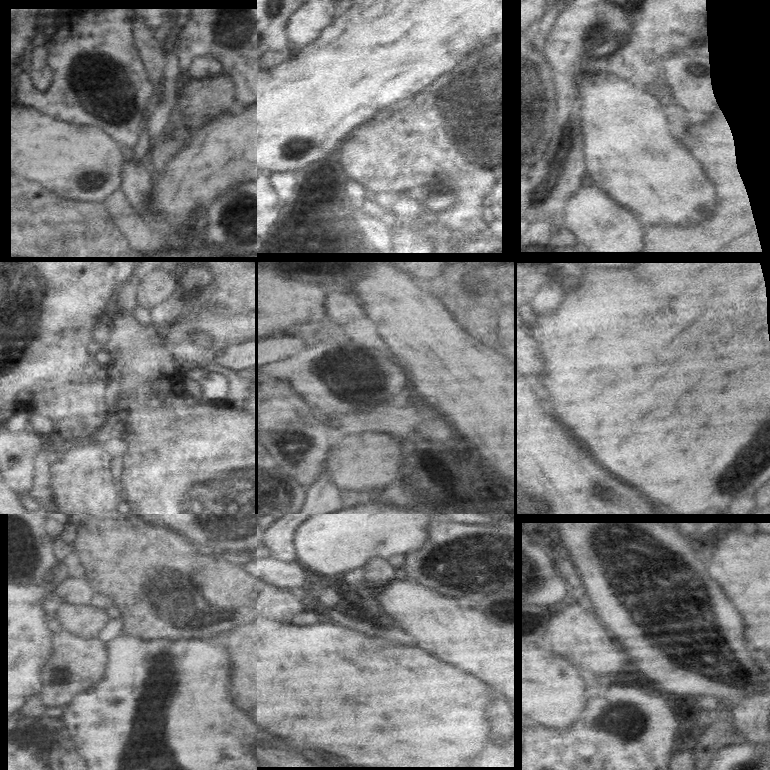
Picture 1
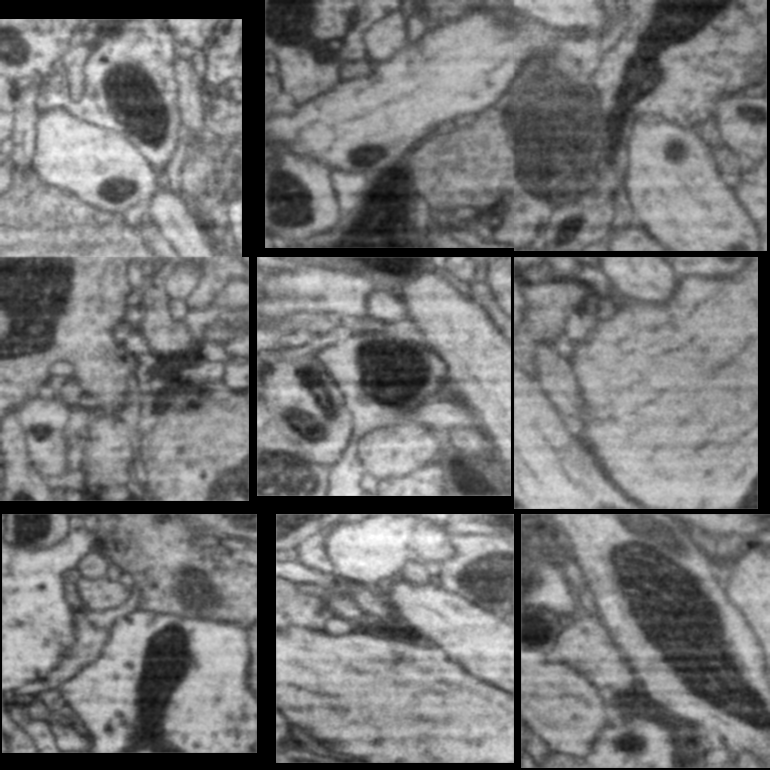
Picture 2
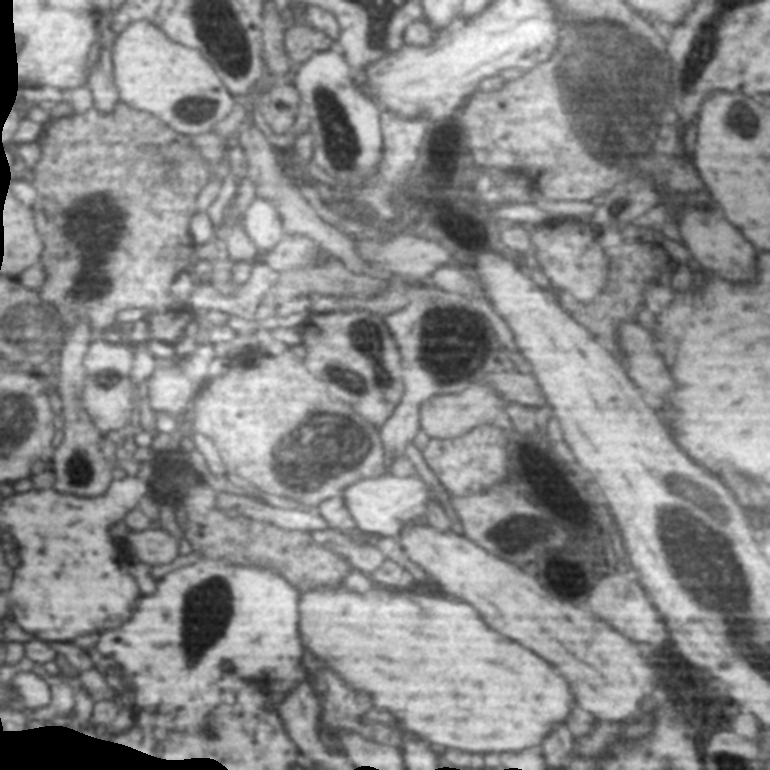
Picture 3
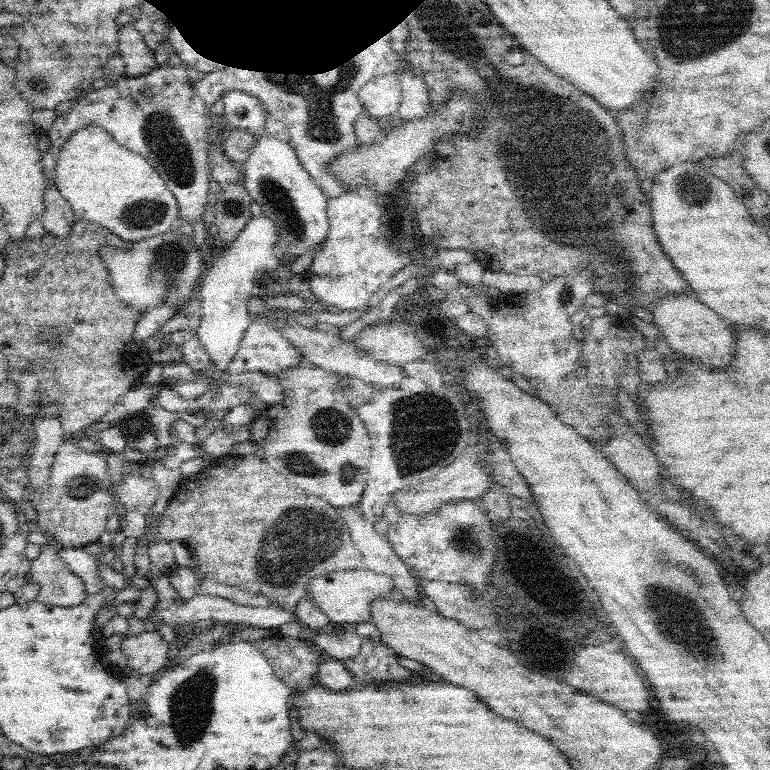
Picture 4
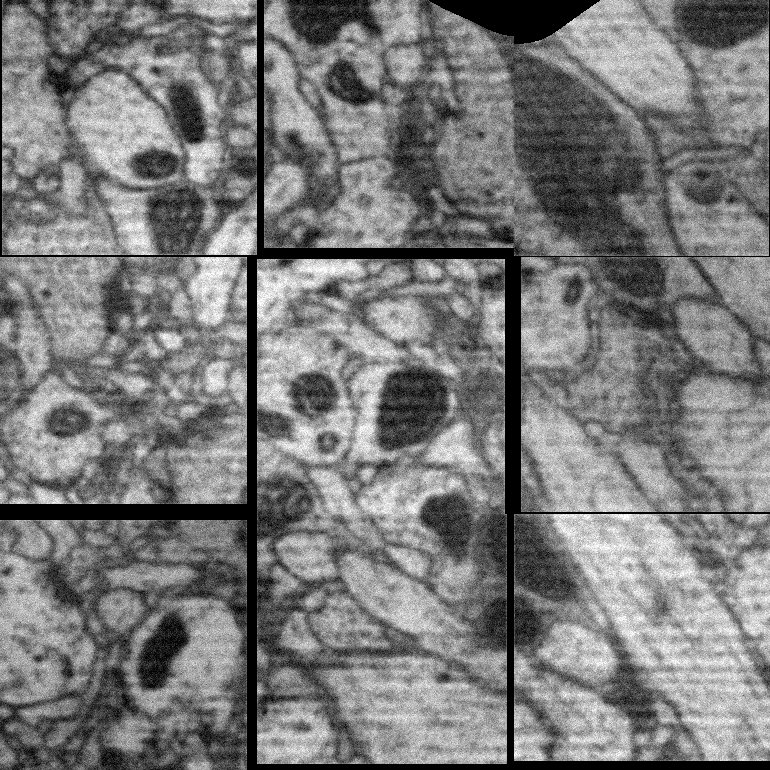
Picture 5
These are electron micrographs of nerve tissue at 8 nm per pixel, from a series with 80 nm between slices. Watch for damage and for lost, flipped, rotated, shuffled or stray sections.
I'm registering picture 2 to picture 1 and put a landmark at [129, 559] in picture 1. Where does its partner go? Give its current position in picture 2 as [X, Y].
[142, 537]

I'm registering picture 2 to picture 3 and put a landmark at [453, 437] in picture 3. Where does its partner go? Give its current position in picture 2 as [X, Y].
[402, 472]

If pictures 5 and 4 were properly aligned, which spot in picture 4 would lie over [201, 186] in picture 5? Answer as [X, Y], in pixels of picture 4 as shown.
[192, 234]

